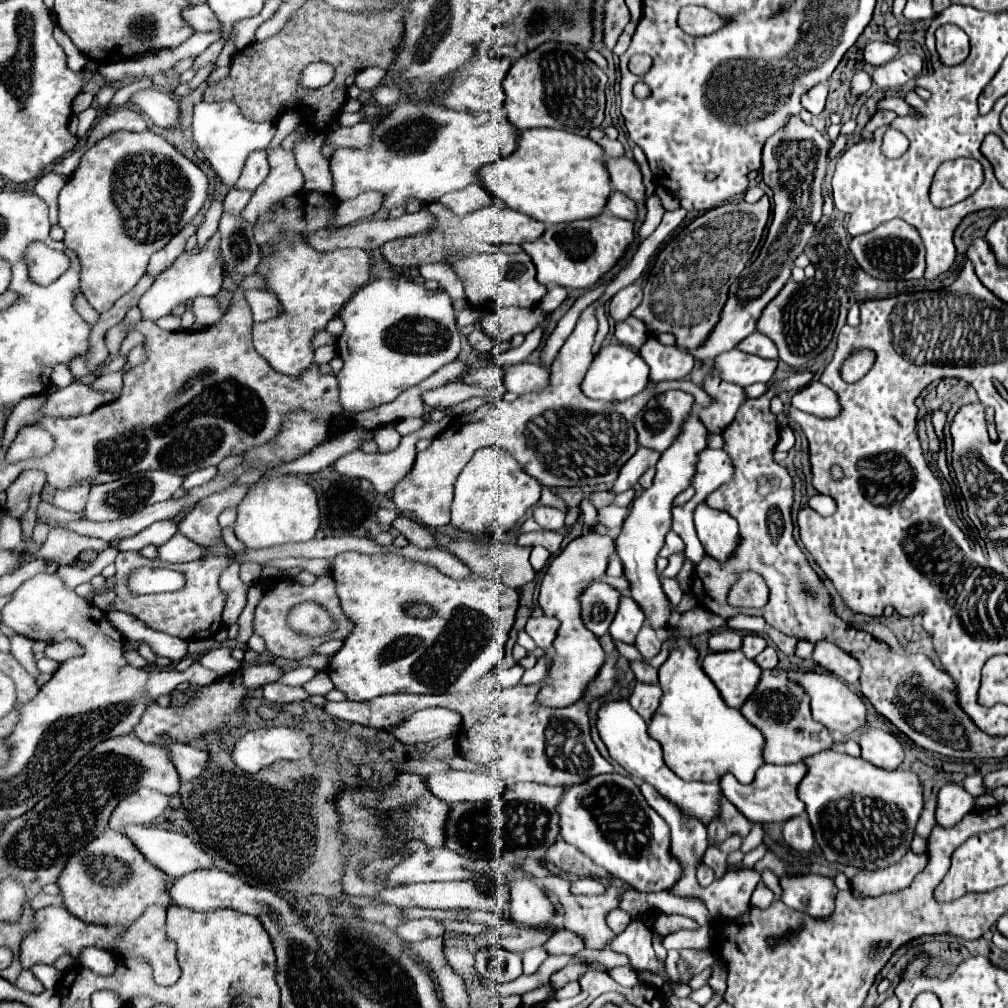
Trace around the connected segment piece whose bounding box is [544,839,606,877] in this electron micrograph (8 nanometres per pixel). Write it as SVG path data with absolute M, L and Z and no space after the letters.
M556 839L556 843L552 843L548 847L544 861L552 863L560 873L572 873L572 875L578 875L578 877L594 877L594 875L604 877L606 875L604 869L594 865L574 845L570 845L562 839Z

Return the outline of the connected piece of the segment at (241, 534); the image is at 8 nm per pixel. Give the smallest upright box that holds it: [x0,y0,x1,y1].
[234,475,320,549]

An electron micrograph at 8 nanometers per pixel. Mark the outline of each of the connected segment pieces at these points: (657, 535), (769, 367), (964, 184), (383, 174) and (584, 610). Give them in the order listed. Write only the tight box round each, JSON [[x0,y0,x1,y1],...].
[[616,413,708,631],[714,349,778,387],[930,159,982,207],[330,99,518,211],[580,583,620,637]]

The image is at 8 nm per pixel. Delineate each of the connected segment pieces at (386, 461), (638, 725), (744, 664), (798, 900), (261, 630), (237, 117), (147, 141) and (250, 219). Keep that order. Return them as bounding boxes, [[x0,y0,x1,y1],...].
[[332,417,450,495],[596,699,720,825],[702,651,762,707],[782,873,838,917],[254,575,352,661],[192,101,276,189],[58,131,208,311],[242,147,304,227]]

